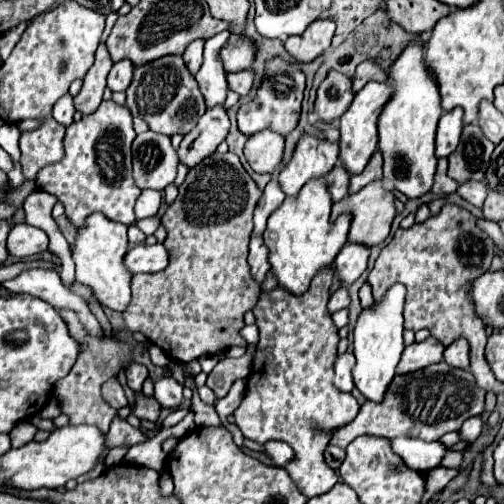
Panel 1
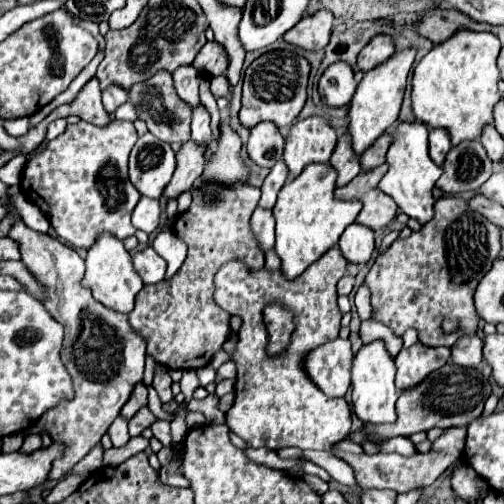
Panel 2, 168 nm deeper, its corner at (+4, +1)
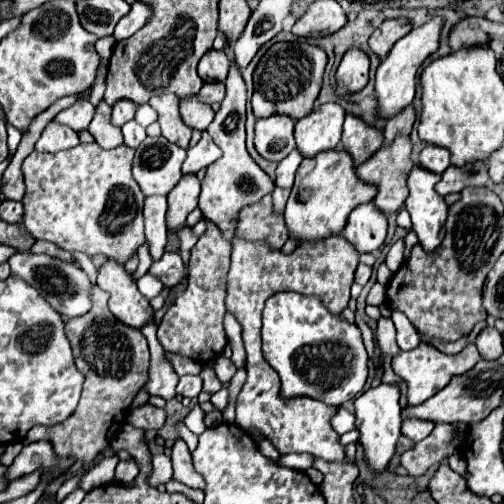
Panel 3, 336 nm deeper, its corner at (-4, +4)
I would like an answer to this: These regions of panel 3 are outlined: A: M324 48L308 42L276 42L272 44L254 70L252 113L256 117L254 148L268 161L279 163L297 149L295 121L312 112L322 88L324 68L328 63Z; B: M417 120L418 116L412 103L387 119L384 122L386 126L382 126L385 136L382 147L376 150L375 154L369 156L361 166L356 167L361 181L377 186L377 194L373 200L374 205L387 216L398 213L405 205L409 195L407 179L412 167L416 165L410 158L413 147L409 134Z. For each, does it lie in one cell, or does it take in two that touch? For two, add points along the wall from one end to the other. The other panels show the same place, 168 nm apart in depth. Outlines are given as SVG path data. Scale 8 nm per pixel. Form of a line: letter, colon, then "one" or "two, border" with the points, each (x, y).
A: two, border (256, 118), (277, 113), (288, 115), (294, 121)
B: two, border (408, 135), (401, 134), (390, 144), (383, 145)

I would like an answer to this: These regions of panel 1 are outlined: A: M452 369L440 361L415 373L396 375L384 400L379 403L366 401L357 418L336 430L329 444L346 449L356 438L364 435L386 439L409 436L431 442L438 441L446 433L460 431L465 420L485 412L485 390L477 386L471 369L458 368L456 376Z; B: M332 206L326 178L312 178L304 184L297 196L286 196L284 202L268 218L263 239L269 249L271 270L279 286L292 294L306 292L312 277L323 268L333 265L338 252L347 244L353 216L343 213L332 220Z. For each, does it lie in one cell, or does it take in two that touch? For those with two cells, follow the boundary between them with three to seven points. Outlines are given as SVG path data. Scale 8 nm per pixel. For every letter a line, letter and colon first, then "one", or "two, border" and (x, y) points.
A: one
B: one

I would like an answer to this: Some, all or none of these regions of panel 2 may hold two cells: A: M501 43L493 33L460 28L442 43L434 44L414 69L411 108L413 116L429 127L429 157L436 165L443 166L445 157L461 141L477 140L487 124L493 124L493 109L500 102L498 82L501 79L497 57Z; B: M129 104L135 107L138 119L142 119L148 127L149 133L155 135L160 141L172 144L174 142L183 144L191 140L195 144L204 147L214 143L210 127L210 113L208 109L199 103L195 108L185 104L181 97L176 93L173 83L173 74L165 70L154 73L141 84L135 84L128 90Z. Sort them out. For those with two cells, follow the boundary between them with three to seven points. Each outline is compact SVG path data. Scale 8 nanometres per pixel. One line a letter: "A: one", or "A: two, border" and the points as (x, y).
A: two, border (429, 128), (435, 126), (444, 128), (452, 146)
B: two, border (193, 108), (190, 119), (191, 139)

